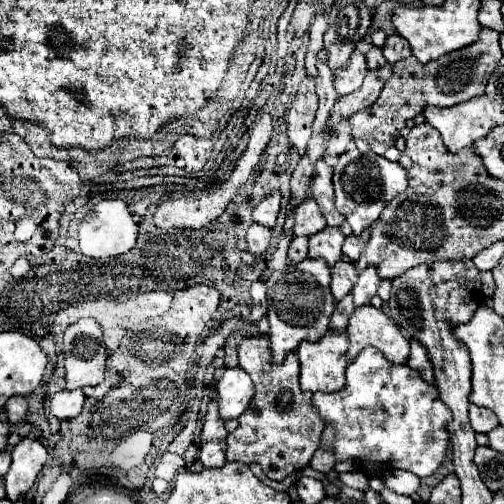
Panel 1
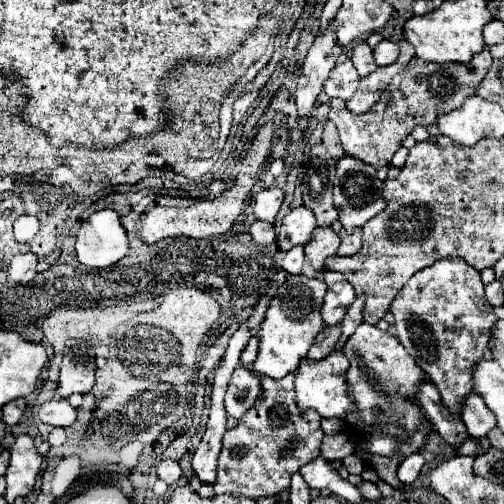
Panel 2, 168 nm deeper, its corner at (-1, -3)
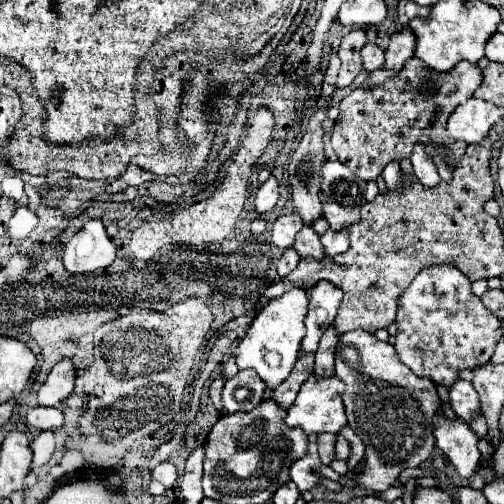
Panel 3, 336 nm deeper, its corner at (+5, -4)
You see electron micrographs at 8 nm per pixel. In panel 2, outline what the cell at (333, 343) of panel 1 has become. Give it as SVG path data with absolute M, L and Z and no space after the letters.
M343 351L339 353L331 353L321 361L311 361L311 359L303 359L299 369L295 371L295 393L297 393L297 405L299 411L307 411L307 409L315 409L321 417L337 417L337 419L345 419L345 415L351 411L351 397L349 397L349 385L347 385L347 369L349 369L349 361L343 355Z

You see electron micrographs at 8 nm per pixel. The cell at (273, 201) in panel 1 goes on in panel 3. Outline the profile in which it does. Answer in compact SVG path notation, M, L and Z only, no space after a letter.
M271 176L265 184L259 186L257 194L255 194L255 208L259 214L267 214L275 208L279 198L279 190L277 190L277 180Z

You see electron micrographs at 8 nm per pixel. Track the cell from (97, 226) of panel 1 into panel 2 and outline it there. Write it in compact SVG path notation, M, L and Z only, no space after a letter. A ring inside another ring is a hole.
M113 209L95 211L81 223L75 243L79 263L93 269L105 269L115 265L121 257L125 257L127 251L129 251L127 235L117 211ZM89 229L91 237L85 237L89 235Z

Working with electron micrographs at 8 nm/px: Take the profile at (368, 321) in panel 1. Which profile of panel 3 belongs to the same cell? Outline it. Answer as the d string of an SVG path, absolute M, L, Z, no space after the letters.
M351 330L341 336L335 350L335 374L345 382L347 422L365 444L363 474L357 482L363 488L385 492L403 468L417 468L431 456L435 448L431 424L433 416L441 412L437 388L429 378L413 374L399 362L389 342L381 342L365 330Z

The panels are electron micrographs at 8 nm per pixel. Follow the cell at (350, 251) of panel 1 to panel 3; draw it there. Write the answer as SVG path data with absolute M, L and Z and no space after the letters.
M327 230L321 236L321 242L323 242L323 248L325 248L327 256L343 254L345 250L349 250L349 230L341 230L341 232Z

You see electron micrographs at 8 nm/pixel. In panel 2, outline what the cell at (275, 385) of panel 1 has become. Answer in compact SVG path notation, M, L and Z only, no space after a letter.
M287 375L279 381L271 377L261 377L263 393L259 401L239 419L237 427L227 429L223 435L223 449L219 455L219 465L217 465L217 481L215 481L215 495L237 495L237 497L249 497L249 499L259 499L259 497L271 497L279 495L289 487L291 475L299 471L305 463L315 459L321 449L323 441L323 431L321 431L321 417L315 411L307 411L305 415L299 413L299 407L295 403L295 389L293 389L293 375Z

